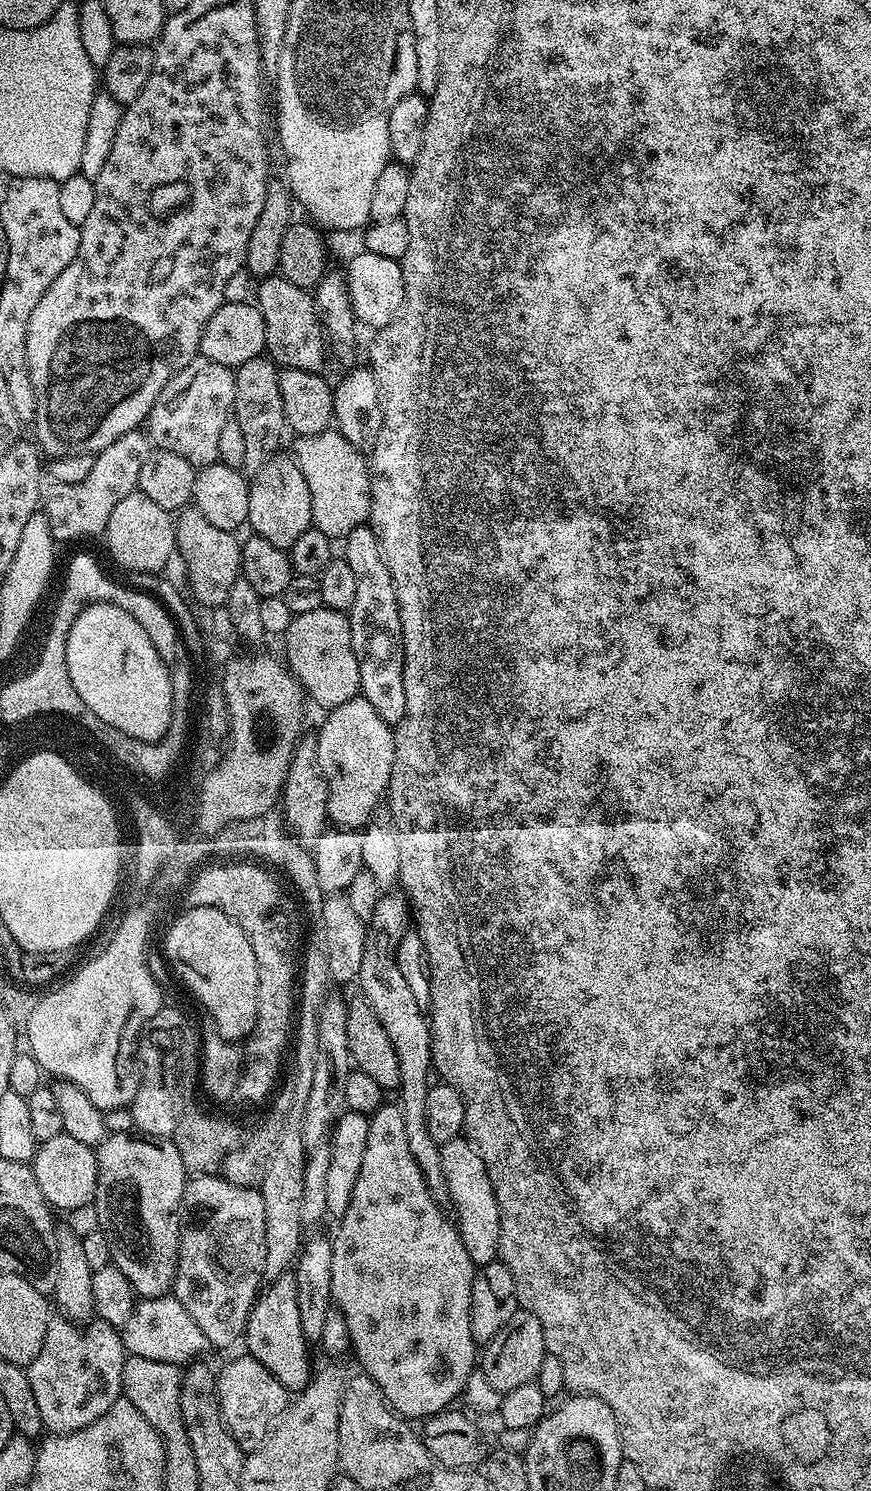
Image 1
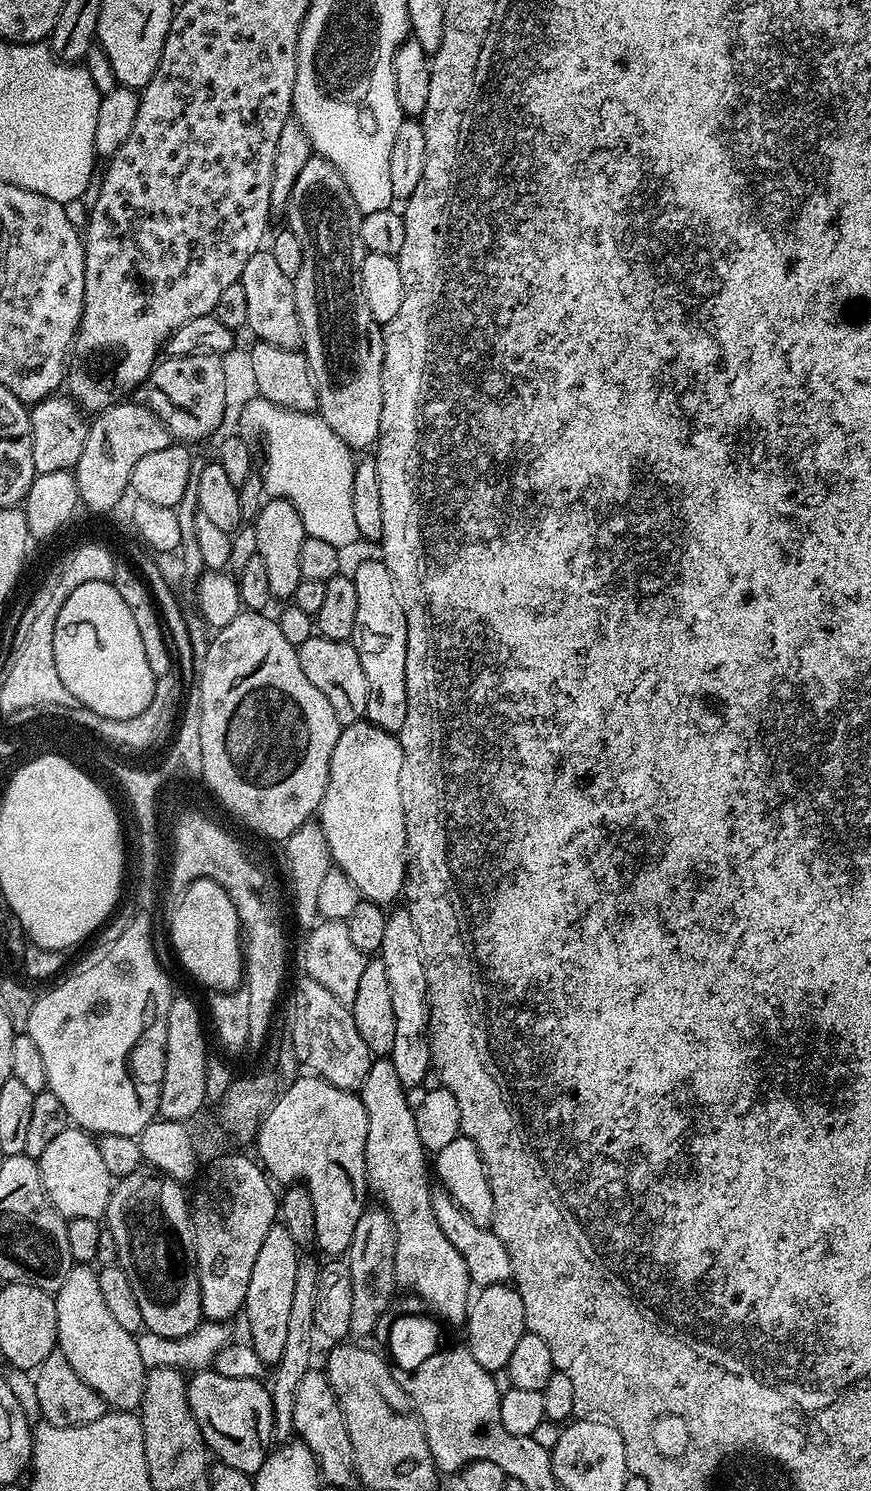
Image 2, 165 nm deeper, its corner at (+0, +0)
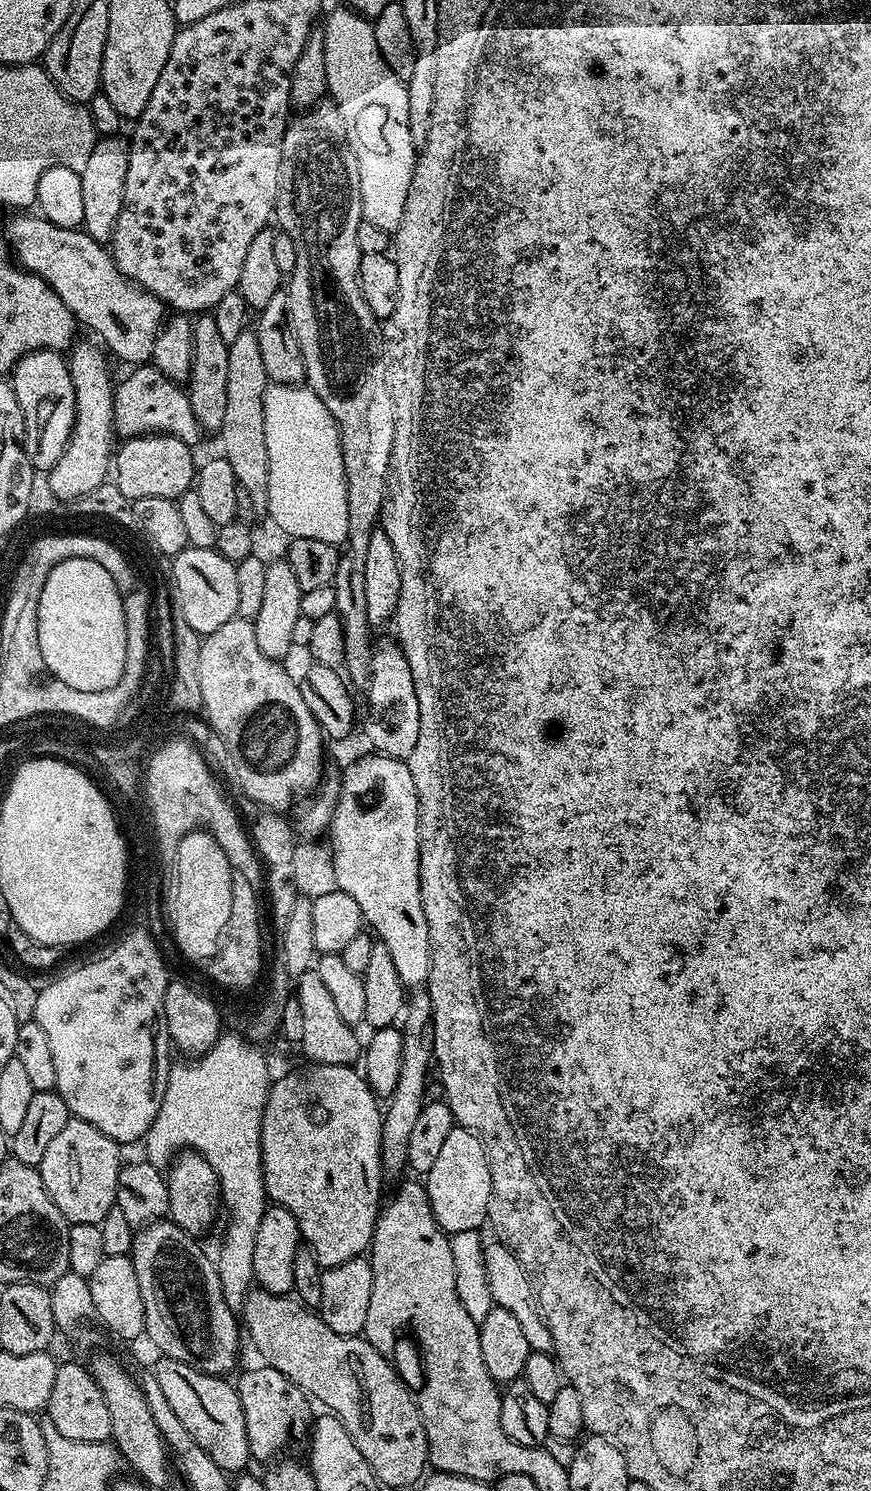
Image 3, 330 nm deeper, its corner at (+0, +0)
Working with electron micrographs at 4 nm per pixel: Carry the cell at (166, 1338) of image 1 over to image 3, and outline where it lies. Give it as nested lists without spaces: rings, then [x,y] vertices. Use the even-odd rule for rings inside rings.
[[[267,1366],[248,1368],[237,1380],[234,1387],[242,1406],[246,1409],[248,1421],[248,1445],[252,1451],[252,1460],[272,1462],[281,1455],[284,1443],[292,1436],[292,1431],[307,1433],[310,1428],[308,1400],[304,1389],[299,1388],[286,1374]]]

